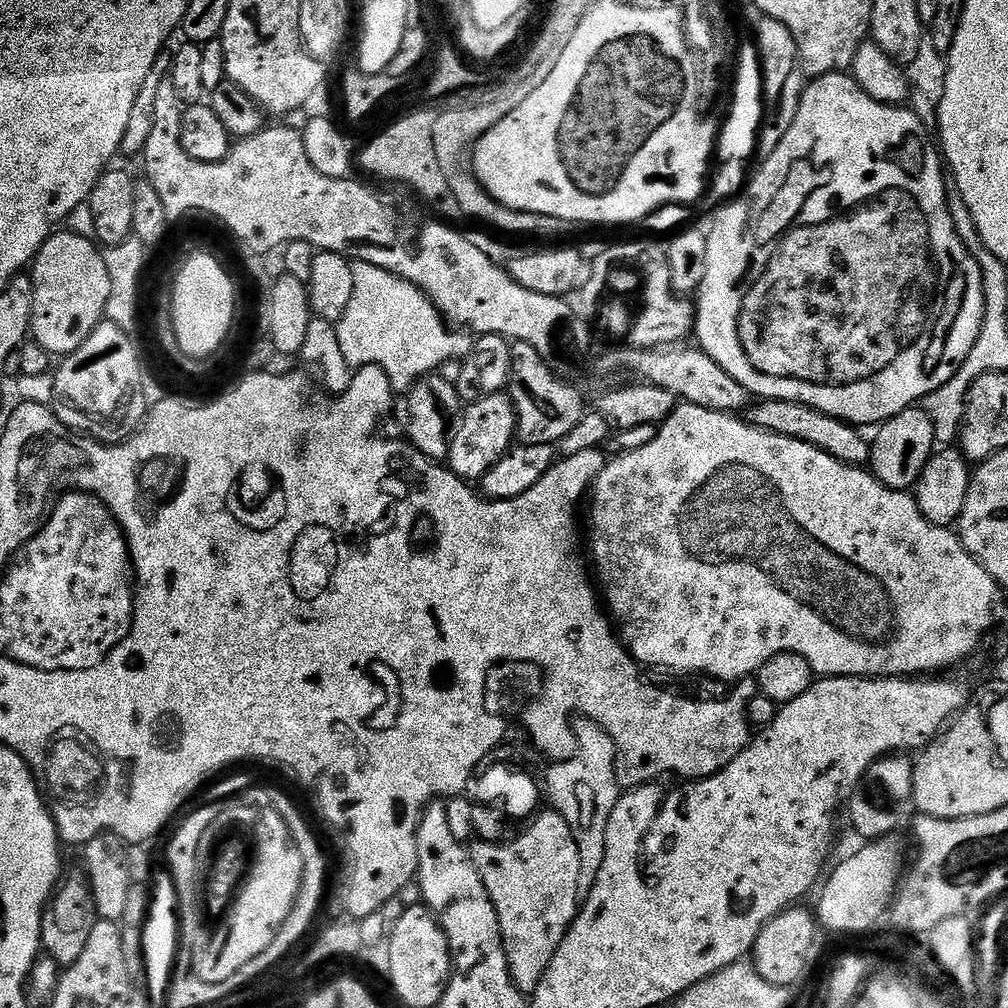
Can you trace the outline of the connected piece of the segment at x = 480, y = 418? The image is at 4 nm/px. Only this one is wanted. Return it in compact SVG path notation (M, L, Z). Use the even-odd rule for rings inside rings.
M503 390L481 395L480 399L463 409L463 414L460 425L457 428L455 425L451 433L446 464L461 480L476 482L490 470L490 466L494 466L494 462L501 460L509 448L513 447L518 436L516 407L512 405L511 395Z

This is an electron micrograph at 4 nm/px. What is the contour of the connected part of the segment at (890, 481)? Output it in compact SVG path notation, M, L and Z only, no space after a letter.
M923 407L907 408L902 414L885 420L875 429L876 437L870 440L870 471L882 486L895 492L908 492L915 489L922 470L937 447L932 419Z

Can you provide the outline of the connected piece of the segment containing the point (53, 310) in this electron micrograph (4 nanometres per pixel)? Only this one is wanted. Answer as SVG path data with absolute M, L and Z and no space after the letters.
M71 230L53 231L48 241L40 248L40 253L30 265L30 275L34 286L34 306L30 336L40 344L52 358L67 358L90 338L90 334L105 319L110 302L110 270L104 261L104 252L95 239L79 236Z

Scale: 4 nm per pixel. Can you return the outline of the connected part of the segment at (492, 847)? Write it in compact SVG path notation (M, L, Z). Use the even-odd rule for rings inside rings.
M551 811L543 812L509 844L480 838L470 848L474 866L498 914L510 978L516 989L525 994L533 992L538 982L542 982L542 974L546 974L558 946L562 946L562 938L566 938L580 904L579 856L574 835L570 834L566 818Z

